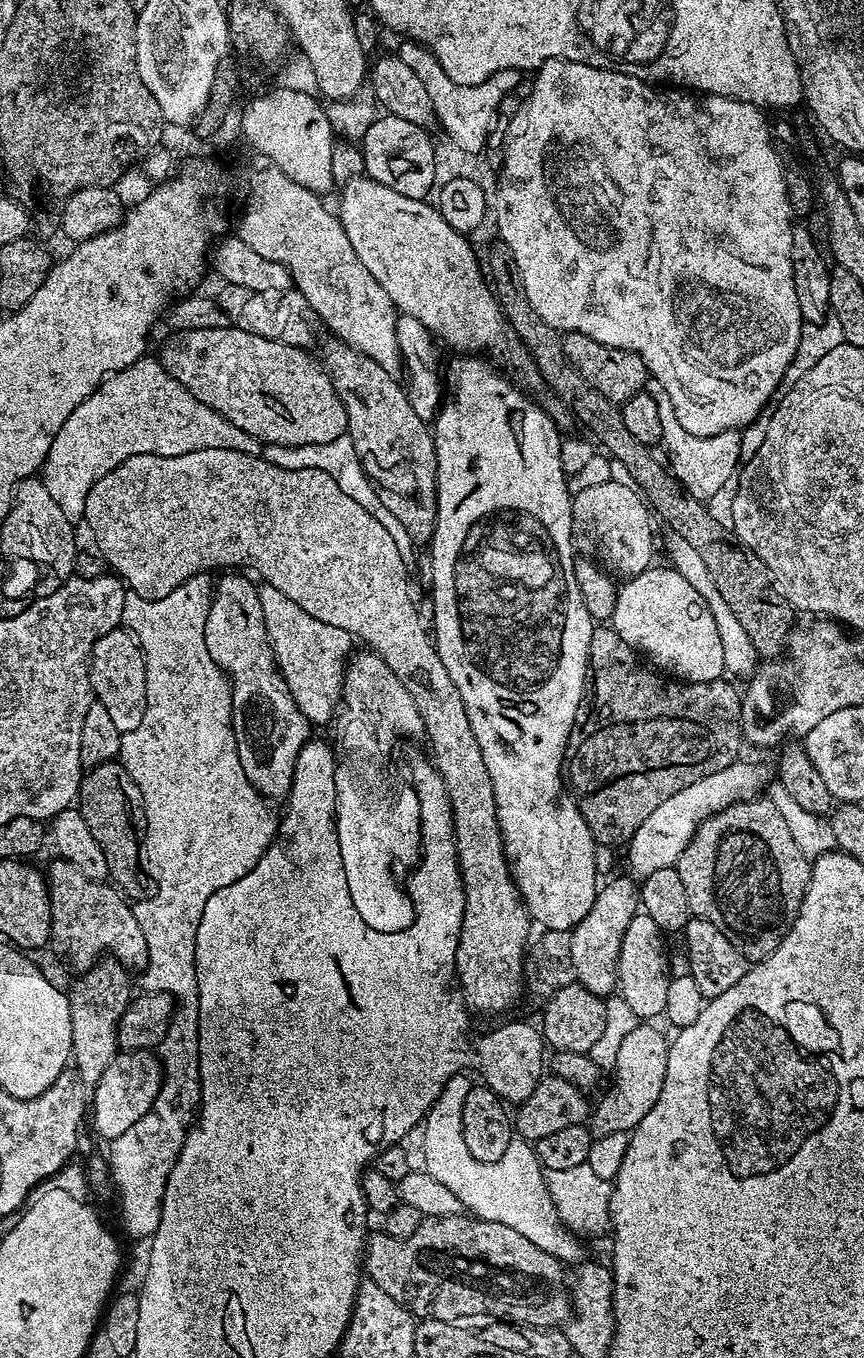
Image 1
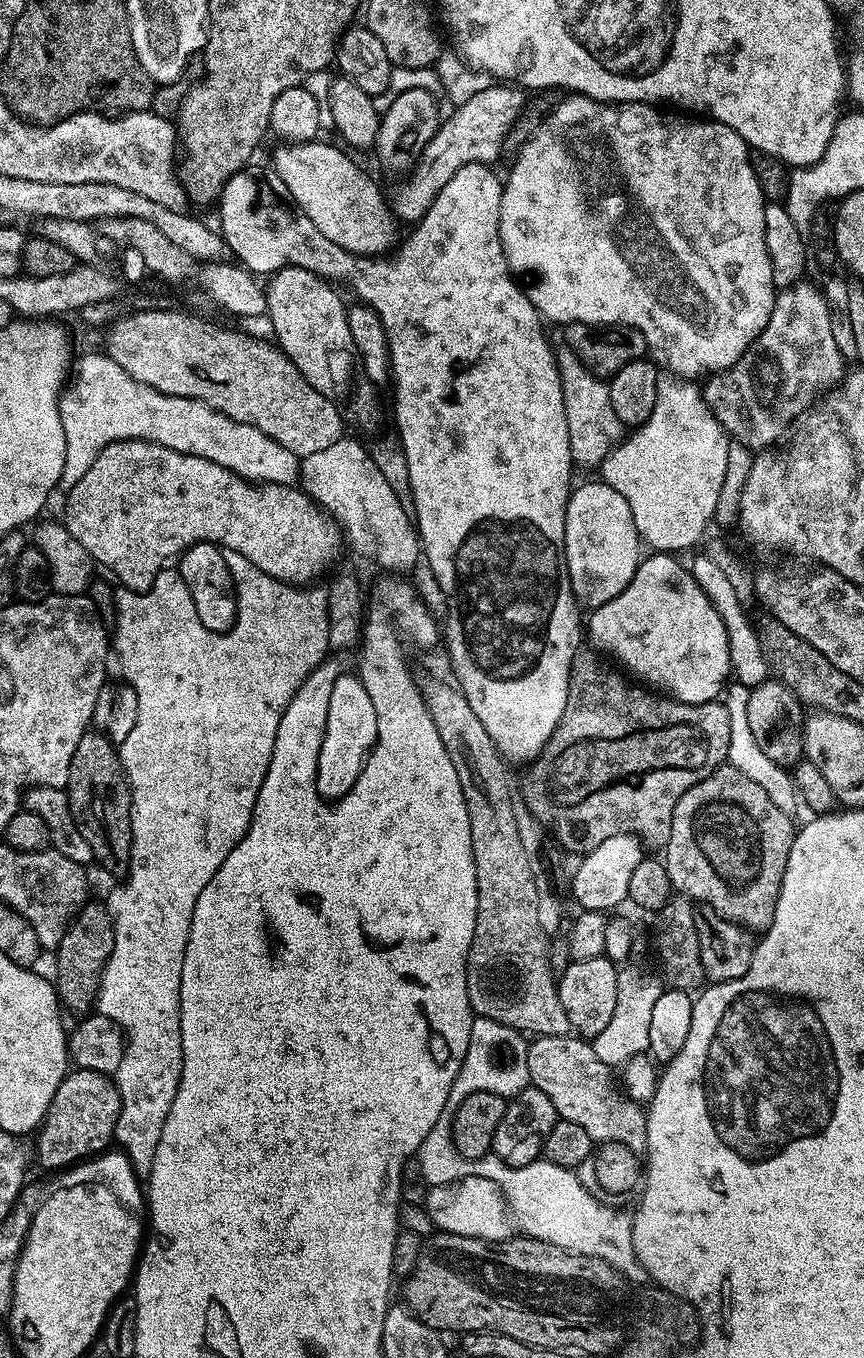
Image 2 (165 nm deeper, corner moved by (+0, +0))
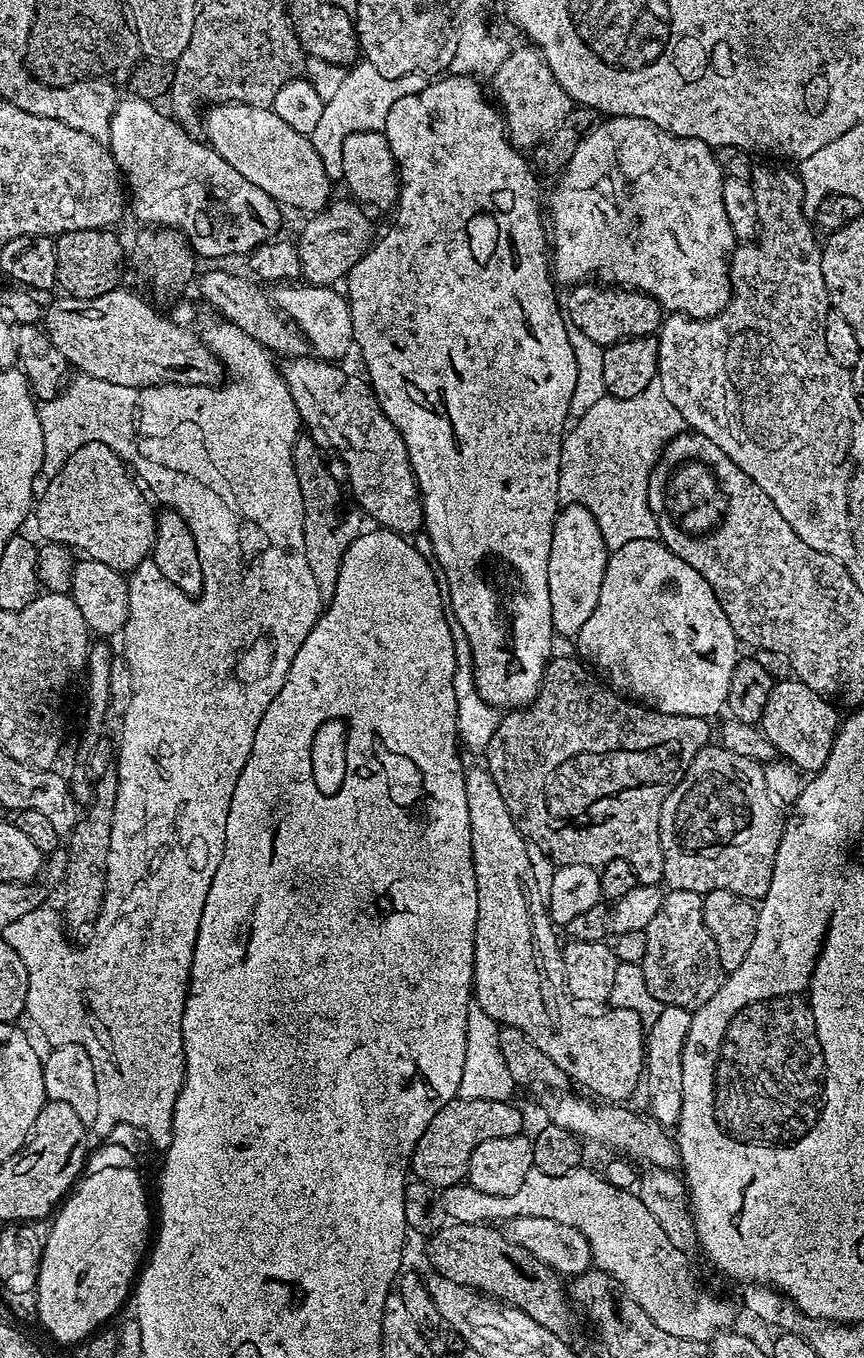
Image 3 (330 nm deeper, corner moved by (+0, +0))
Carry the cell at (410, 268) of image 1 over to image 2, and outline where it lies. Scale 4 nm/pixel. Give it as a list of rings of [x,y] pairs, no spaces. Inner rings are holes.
[[[284,142],[280,149],[272,156],[272,168],[276,171],[275,179],[284,183],[284,188],[289,192],[291,203],[299,211],[330,238],[338,246],[342,246],[347,252],[354,252],[357,256],[379,257],[392,243],[395,245],[397,221],[390,207],[389,201],[380,193],[375,182],[347,156],[349,153],[343,147],[335,148],[332,144],[320,144],[321,142]]]

